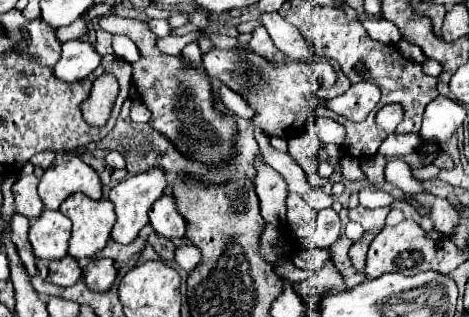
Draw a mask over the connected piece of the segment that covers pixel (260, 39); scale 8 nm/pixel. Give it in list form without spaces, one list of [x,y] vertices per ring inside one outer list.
[[[260,25],[260,27],[256,27],[256,29],[252,31],[250,45],[252,45],[252,49],[254,49],[256,53],[260,53],[260,55],[262,55],[262,57],[266,57],[266,59],[286,61],[286,57],[288,57],[288,55],[284,55],[284,53],[274,45],[272,37],[268,35],[266,27],[262,27],[262,25]]]

